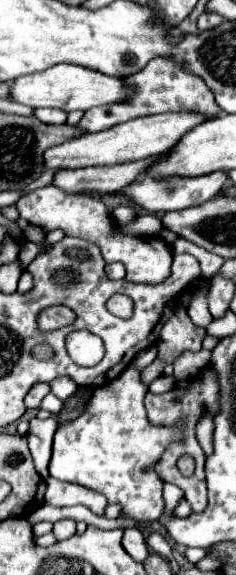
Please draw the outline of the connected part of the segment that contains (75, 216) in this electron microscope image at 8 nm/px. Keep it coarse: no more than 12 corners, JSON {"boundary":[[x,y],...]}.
{"boundary":[[38,188],[18,202],[30,224],[94,240],[126,280],[160,284],[172,250],[118,236],[100,200]]}

